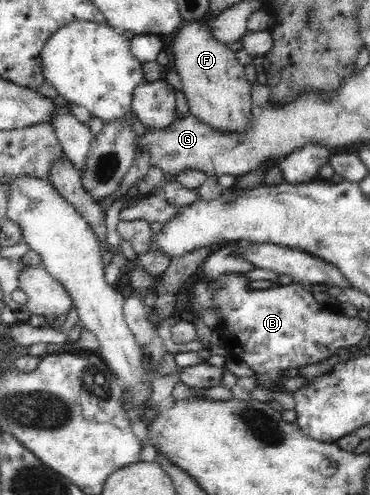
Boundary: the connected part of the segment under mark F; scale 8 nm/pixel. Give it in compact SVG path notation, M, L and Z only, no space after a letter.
M187 21L179 28L172 40L172 57L175 71L181 78L183 93L189 104L191 114L205 126L211 126L217 132L247 132L250 129L252 110L252 84L245 79L244 65L239 63L228 44L217 41L210 32L208 21Z

